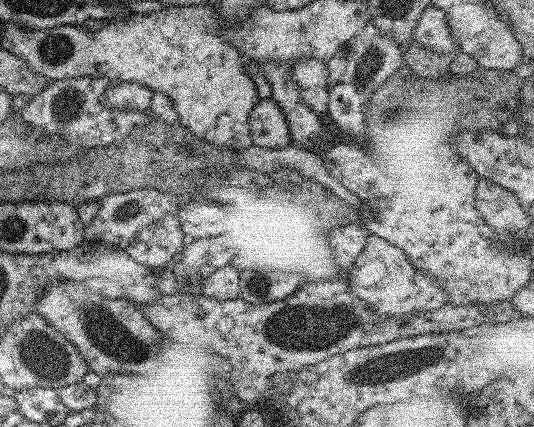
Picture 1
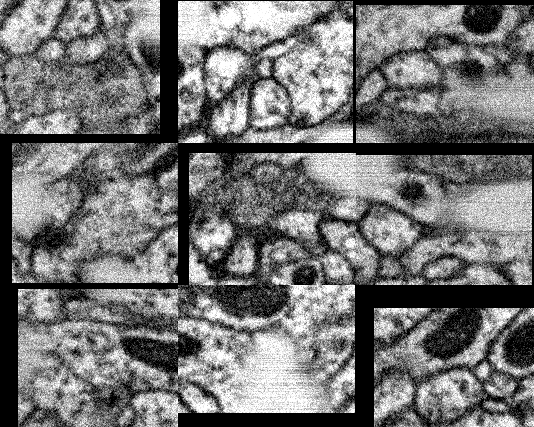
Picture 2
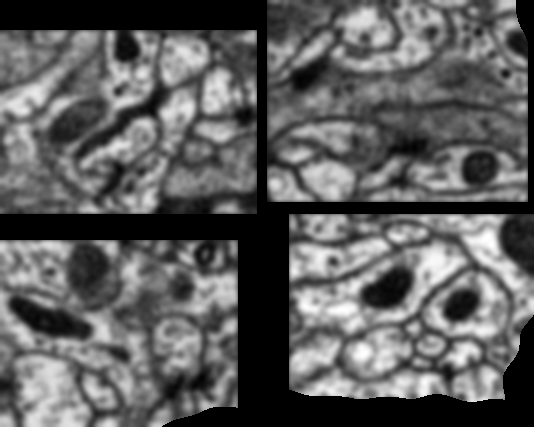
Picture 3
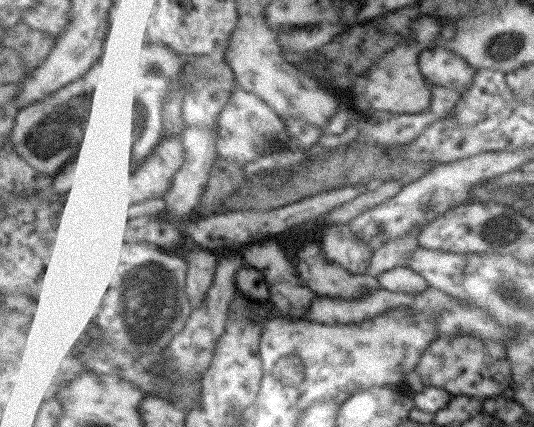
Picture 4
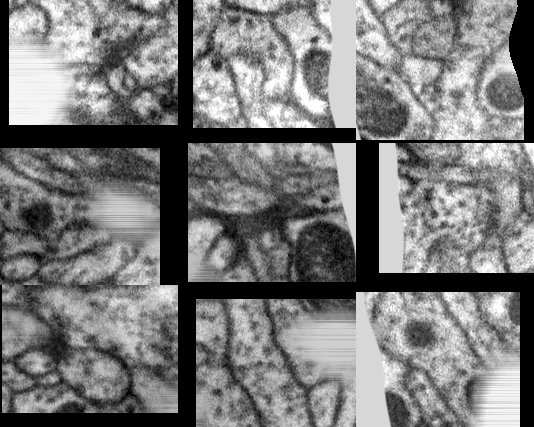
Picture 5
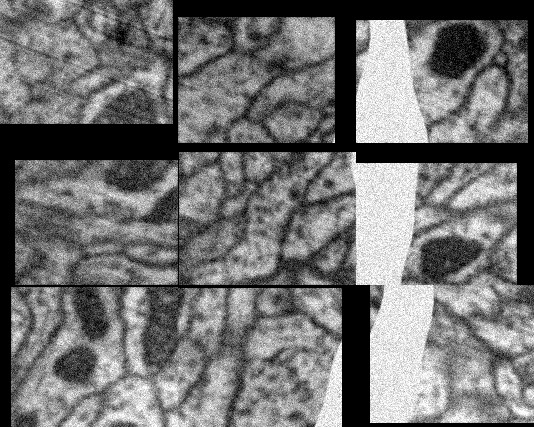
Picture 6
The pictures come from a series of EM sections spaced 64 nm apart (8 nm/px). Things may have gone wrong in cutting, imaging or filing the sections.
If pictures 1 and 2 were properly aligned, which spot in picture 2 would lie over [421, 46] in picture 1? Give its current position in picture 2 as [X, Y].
[96, 27]

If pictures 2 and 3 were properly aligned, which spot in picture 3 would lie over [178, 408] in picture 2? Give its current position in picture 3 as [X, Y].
[76, 393]

